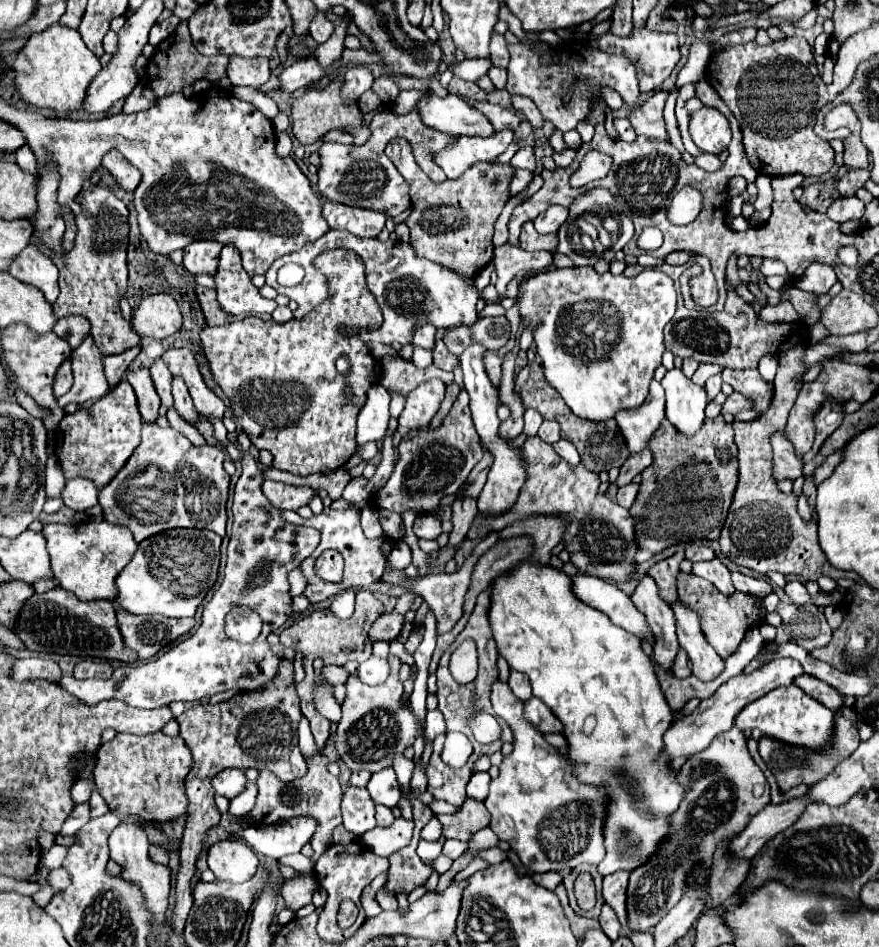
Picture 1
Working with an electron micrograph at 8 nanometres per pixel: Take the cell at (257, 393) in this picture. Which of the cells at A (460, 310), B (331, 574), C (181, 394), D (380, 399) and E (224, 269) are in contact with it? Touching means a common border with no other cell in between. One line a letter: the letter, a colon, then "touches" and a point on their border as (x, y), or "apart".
A: touches (326, 290)
B: apart
C: apart
D: touches (360, 410)
E: touches (246, 315)

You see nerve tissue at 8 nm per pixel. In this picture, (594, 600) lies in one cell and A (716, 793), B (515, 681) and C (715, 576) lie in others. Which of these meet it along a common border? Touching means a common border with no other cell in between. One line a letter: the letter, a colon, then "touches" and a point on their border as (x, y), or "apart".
A: apart
B: apart
C: apart

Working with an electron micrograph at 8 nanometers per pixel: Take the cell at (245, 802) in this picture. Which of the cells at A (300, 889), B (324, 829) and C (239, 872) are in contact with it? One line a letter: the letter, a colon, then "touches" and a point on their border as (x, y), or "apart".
A: apart
B: touches (256, 798)
C: apart

